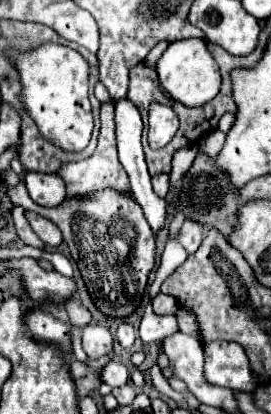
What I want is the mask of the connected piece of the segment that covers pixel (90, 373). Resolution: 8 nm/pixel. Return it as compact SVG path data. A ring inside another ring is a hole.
M111 355L101 357L101 359L87 359L85 363L75 359L71 363L71 373L75 377L79 397L89 395L93 389L99 389L99 385L101 385L101 371L103 371L103 367L109 361L111 361Z

